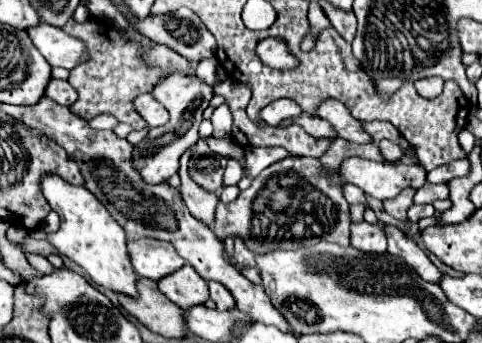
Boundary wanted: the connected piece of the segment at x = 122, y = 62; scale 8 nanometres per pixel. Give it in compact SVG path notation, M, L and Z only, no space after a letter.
M69 20L63 30L69 36L79 38L89 52L89 60L77 64L69 74L69 82L79 94L77 102L69 106L71 112L83 120L91 120L95 114L113 114L119 122L131 124L133 130L143 130L147 124L133 110L131 100L143 92L151 92L165 74L159 72L159 68L147 68L143 60L139 60L139 48L127 44L127 40L123 40L107 20L87 20L85 24Z

